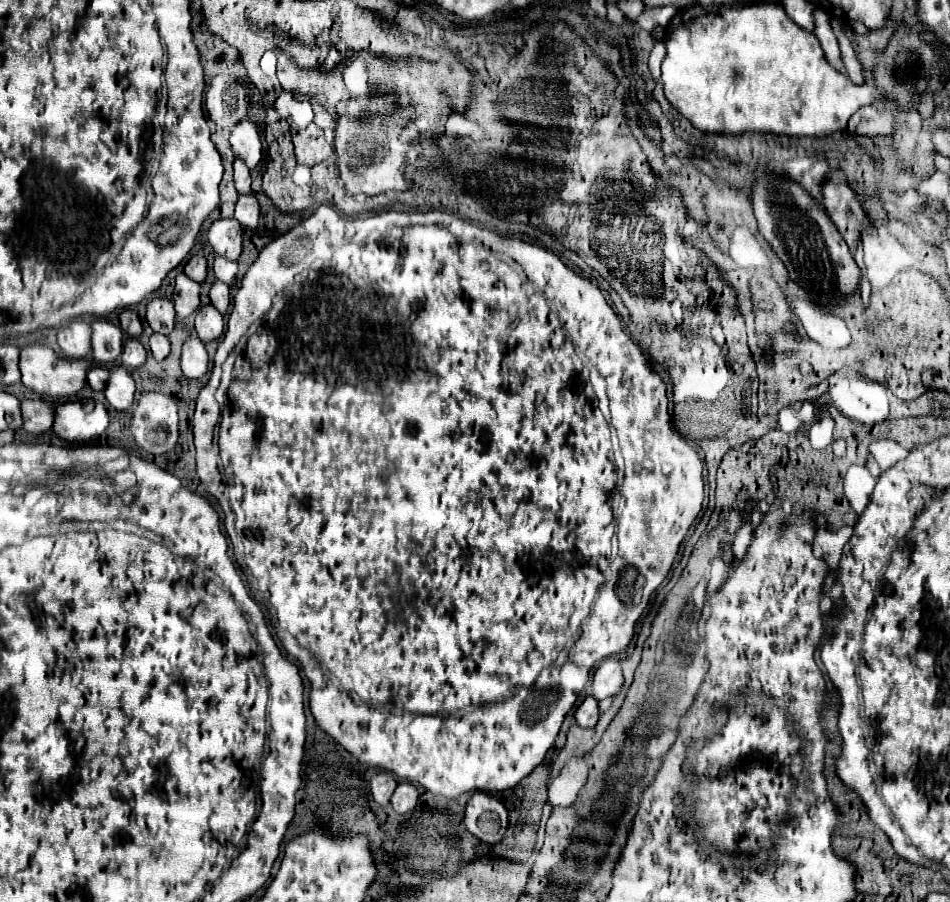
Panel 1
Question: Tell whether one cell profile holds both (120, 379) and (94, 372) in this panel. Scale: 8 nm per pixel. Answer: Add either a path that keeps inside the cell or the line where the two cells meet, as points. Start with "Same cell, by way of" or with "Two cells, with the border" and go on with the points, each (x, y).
Two cells, with the border (102, 394), (105, 390), (105, 387), (107, 386), (110, 377), (109, 365)

